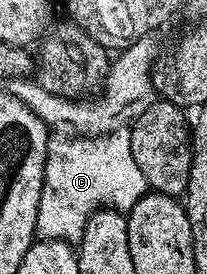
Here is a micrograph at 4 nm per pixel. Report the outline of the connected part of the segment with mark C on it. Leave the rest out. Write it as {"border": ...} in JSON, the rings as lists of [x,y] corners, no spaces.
{"border":[[[116,129],[108,135],[90,137],[55,137],[48,142],[41,201],[37,205],[36,236],[40,240],[60,239],[78,244],[86,222],[98,208],[129,212],[149,188],[145,173],[133,161],[131,133]]]}

